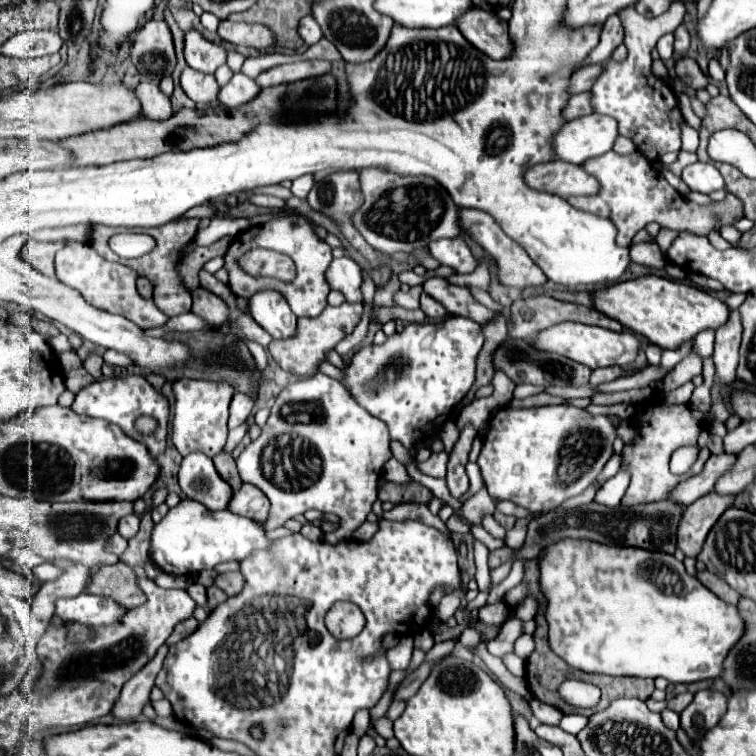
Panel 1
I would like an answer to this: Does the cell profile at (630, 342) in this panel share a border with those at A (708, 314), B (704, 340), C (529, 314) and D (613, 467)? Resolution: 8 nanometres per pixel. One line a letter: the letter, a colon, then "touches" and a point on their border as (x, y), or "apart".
A: touches (630, 330)
B: apart
C: touches (579, 323)
D: apart

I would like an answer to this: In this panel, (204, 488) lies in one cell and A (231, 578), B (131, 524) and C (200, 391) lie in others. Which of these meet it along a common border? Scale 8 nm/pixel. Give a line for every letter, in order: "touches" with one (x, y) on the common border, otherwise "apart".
A: apart
B: apart
C: touches (199, 451)

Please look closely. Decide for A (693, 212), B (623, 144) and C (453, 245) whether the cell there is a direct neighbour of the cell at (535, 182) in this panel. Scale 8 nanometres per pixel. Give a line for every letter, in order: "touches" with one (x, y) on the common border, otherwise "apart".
A: touches (589, 175)
B: apart
C: apart

